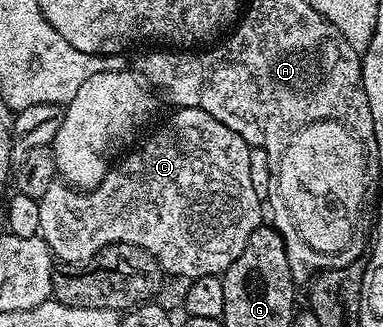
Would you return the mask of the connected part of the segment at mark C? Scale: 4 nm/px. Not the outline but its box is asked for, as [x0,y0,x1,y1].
[37,106,263,279]

